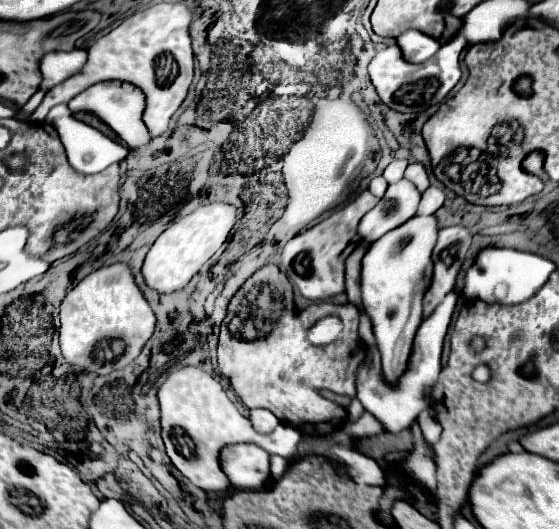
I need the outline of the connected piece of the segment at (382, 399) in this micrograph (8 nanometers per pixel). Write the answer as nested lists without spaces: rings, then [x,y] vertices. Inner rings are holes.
[[[456,291],[448,293],[448,297],[444,297],[444,301],[434,309],[434,313],[422,321],[416,339],[414,339],[414,351],[412,357],[408,361],[408,369],[402,375],[402,387],[388,387],[386,381],[382,381],[382,369],[380,369],[380,353],[376,347],[368,347],[366,349],[366,359],[358,369],[358,379],[356,379],[356,397],[360,399],[360,403],[364,405],[364,409],[368,413],[372,413],[384,427],[386,433],[400,433],[406,427],[410,427],[410,423],[418,417],[418,413],[422,409],[426,409],[430,405],[430,391],[440,375],[440,355],[442,355],[442,345],[444,345],[444,335],[448,331],[450,319],[452,319],[452,311],[456,307],[456,301],[460,299],[460,295]]]

